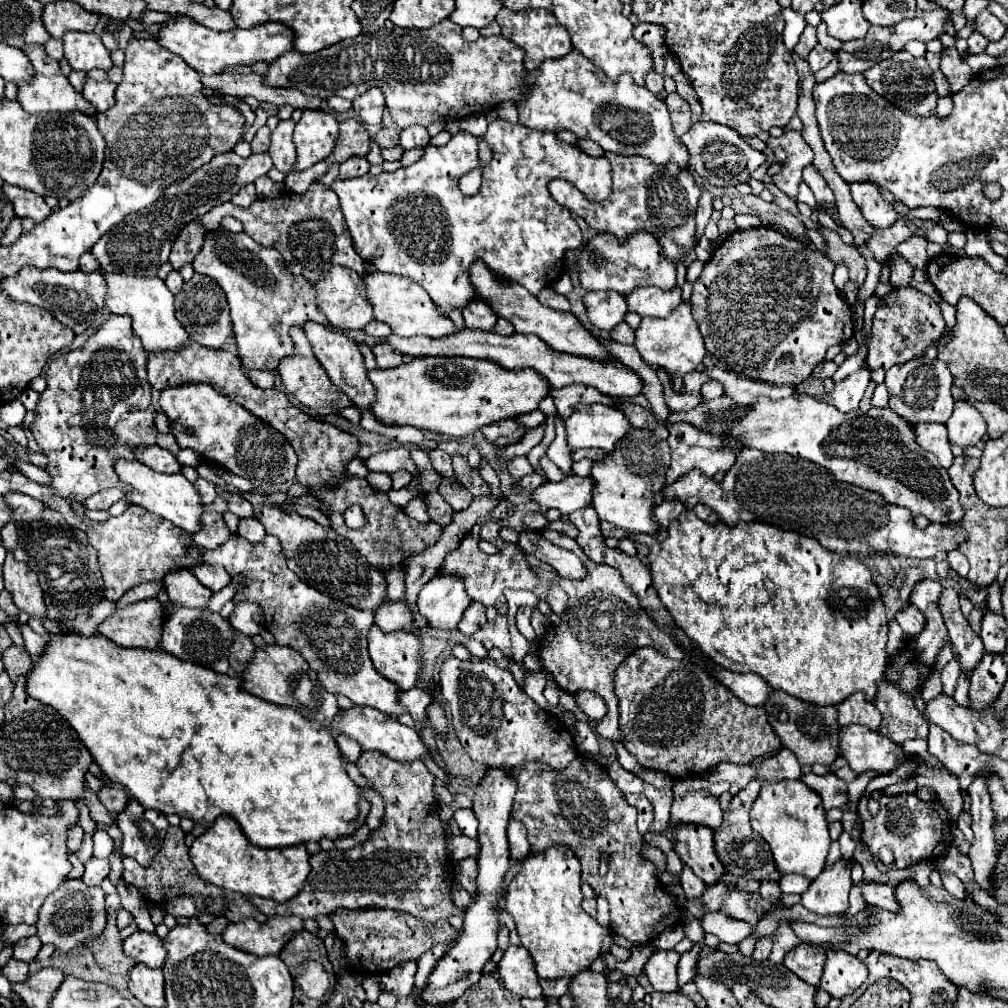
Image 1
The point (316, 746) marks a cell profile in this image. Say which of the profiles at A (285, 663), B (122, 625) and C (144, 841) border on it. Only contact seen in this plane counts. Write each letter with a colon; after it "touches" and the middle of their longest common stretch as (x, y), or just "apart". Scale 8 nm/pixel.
A: touches (282, 705)
B: touches (124, 645)
C: touches (148, 808)

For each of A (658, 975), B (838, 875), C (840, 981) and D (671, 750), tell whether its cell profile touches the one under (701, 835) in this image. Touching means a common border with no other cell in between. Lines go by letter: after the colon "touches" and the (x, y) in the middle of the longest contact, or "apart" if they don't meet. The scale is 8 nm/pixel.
A: apart
B: apart
C: apart
D: apart

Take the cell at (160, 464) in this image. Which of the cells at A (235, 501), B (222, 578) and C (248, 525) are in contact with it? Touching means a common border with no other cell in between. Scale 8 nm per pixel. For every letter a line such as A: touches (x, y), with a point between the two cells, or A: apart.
A: apart
B: apart
C: apart

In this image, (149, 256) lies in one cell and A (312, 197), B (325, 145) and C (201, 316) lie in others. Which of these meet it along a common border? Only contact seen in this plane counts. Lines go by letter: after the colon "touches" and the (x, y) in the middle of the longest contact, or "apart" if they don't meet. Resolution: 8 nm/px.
A: touches (213, 207)
B: apart
C: apart

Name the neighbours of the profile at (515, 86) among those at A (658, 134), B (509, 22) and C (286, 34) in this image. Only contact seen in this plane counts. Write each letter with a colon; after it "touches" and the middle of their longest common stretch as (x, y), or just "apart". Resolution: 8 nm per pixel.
A: touches (527, 90)
B: touches (519, 47)
C: touches (281, 55)

